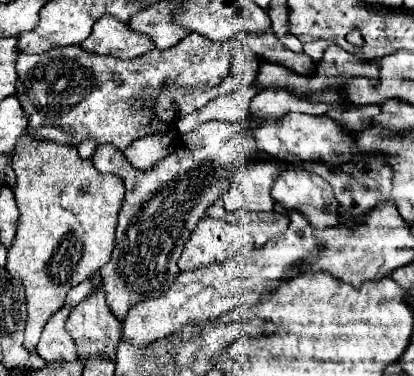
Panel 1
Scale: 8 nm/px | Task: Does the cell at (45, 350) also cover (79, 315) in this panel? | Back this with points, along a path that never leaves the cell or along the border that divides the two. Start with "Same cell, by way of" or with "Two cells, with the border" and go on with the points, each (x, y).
Two cells, with the border (71, 307), (65, 329), (75, 342), (81, 361)

